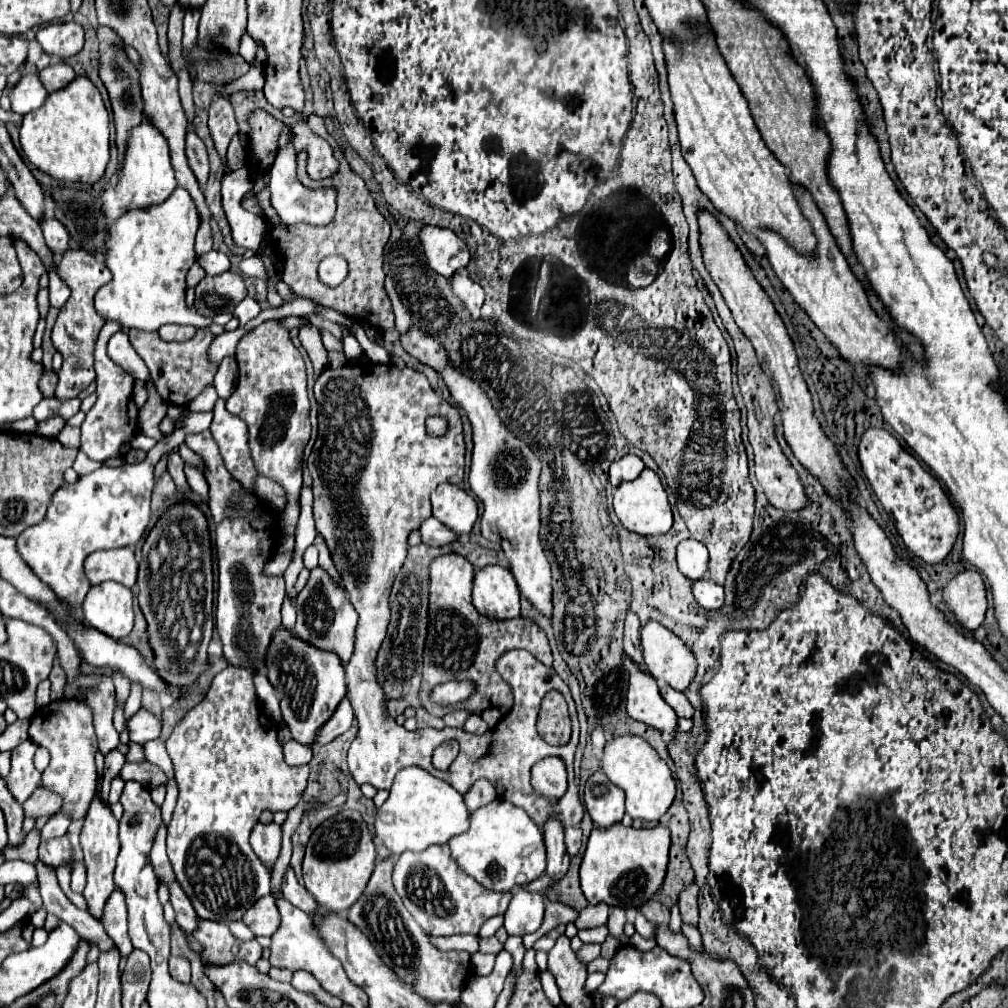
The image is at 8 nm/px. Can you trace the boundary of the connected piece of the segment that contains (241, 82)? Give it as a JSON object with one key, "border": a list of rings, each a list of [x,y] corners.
{"border":[[[251,66],[248,74],[242,76],[233,83],[227,83],[227,85],[223,87],[223,91],[227,94],[231,94],[237,91],[251,91],[255,89],[262,90],[264,83],[264,72]]]}

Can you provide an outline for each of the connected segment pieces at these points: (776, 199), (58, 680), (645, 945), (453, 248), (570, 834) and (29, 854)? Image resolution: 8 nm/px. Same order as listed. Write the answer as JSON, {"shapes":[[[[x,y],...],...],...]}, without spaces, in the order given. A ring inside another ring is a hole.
{"shapes":[[[[663,41],[663,51],[681,151],[701,191],[711,199],[717,211],[733,217],[747,231],[755,227],[775,229],[795,245],[795,249],[811,253],[815,247],[813,231],[795,201],[787,169],[761,139],[747,101],[717,45],[701,43],[701,47],[689,47],[689,51],[673,51],[673,47]]],[[[55,663],[51,675],[49,675],[49,681],[51,681],[51,701],[59,701],[63,699],[63,689],[65,689],[65,671],[59,667],[59,663]]],[[[635,933],[630,939],[629,939],[630,945],[633,945],[633,947],[641,950],[641,951],[649,951],[657,946],[657,943],[654,939],[645,939],[641,937],[638,933]]],[[[423,225],[419,239],[429,261],[429,267],[439,275],[453,275],[459,267],[469,263],[469,249],[463,239],[459,239],[451,229],[437,225]]],[[[579,827],[565,829],[565,845],[567,845],[567,853],[571,857],[575,857],[579,847],[581,847],[581,829]]],[[[33,829],[27,834],[22,845],[16,847],[9,845],[1,853],[6,859],[12,859],[13,857],[18,856],[18,859],[33,864],[38,859],[39,845],[40,832]]]]}

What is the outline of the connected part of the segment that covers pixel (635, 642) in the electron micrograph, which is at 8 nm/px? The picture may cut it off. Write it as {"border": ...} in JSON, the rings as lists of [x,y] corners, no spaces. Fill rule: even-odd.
{"border":[[[629,609],[627,617],[625,617],[625,653],[627,653],[633,661],[637,661],[637,665],[639,665],[643,671],[647,671],[647,667],[645,667],[645,663],[643,663],[643,659],[641,659],[639,627],[641,627],[639,617]]]}

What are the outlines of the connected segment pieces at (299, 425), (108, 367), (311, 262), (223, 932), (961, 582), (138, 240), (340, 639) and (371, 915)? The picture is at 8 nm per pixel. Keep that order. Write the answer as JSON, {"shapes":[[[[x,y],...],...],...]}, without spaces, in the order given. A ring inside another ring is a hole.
{"shapes":[[[[265,321],[241,337],[235,359],[239,365],[239,379],[233,395],[227,399],[227,411],[243,419],[249,427],[249,451],[257,473],[273,479],[285,489],[287,505],[281,511],[281,529],[285,535],[295,537],[299,521],[303,449],[311,435],[303,357],[291,343],[285,327],[277,321]]],[[[105,323],[99,331],[97,343],[95,343],[95,373],[97,373],[97,403],[87,413],[83,425],[81,425],[81,451],[93,459],[93,461],[105,461],[105,459],[121,459],[125,461],[125,455],[121,453],[121,447],[125,443],[131,443],[131,439],[139,433],[139,407],[133,401],[133,377],[117,367],[107,351],[105,343],[109,337],[119,331],[117,323]]],[[[311,113],[307,117],[307,125],[323,139],[327,139],[327,143],[333,147],[335,157],[339,161],[339,169],[335,175],[327,177],[325,183],[327,185],[335,185],[337,187],[337,215],[335,219],[325,225],[325,227],[311,227],[311,225],[285,225],[281,223],[277,211],[273,209],[271,201],[269,201],[269,187],[263,187],[263,191],[259,191],[257,203],[259,209],[263,213],[263,219],[267,223],[267,227],[277,227],[273,231],[273,239],[271,239],[271,229],[267,231],[267,245],[275,251],[275,257],[281,263],[281,277],[283,281],[301,297],[309,297],[321,305],[327,305],[351,319],[363,321],[367,315],[367,323],[379,331],[389,331],[395,327],[393,323],[393,309],[391,309],[391,301],[385,293],[383,281],[385,281],[385,273],[383,273],[383,247],[389,239],[389,223],[385,221],[385,217],[377,211],[373,197],[369,193],[369,189],[365,187],[365,181],[349,167],[349,163],[343,157],[341,147],[337,145],[337,141],[327,133],[325,123],[319,115]],[[327,255],[341,255],[347,263],[349,263],[349,275],[347,279],[337,285],[337,287],[327,287],[319,275],[317,275],[317,267],[321,263],[323,257]]],[[[199,919],[199,925],[191,935],[203,947],[201,957],[207,965],[227,965],[233,961],[257,963],[261,957],[259,943],[255,939],[239,941],[231,935],[225,923]]],[[[975,569],[957,573],[941,593],[945,605],[963,629],[975,631],[983,623],[987,611],[987,591]]],[[[177,187],[171,197],[159,205],[131,209],[107,227],[105,265],[113,279],[95,295],[95,311],[105,321],[117,321],[123,329],[157,331],[165,323],[207,327],[211,319],[201,317],[185,305],[185,275],[195,263],[195,233],[201,227],[201,215],[191,195]]],[[[323,567],[311,569],[307,585],[295,597],[295,609],[297,609],[295,633],[301,635],[301,639],[309,639],[309,643],[313,643],[315,647],[337,651],[341,661],[347,663],[349,655],[353,653],[357,611],[353,611],[349,599],[345,597],[343,587]]],[[[393,857],[377,861],[375,871],[367,883],[367,889],[349,909],[347,919],[369,937],[369,941],[377,949],[377,955],[397,973],[397,977],[413,985],[415,991],[421,997],[429,999],[431,1005],[433,1003],[461,1005],[461,991],[471,971],[471,955],[467,951],[439,951],[429,943],[425,931],[417,925],[417,921],[405,909],[401,897],[397,895],[391,881],[391,871]]]]}

